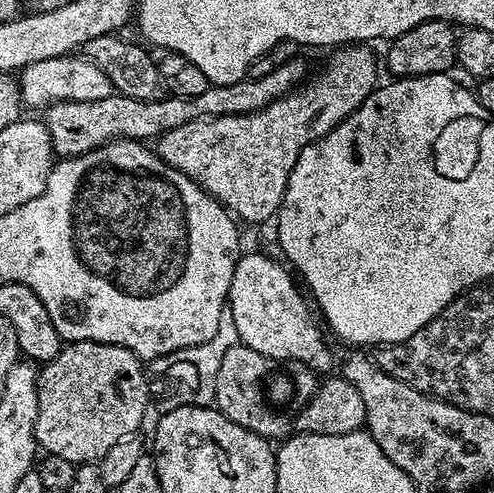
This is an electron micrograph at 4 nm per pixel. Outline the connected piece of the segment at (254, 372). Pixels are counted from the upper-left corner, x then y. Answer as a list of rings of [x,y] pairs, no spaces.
[[[244,345],[227,349],[227,353],[223,353],[223,362],[219,365],[219,377],[215,381],[215,406],[228,419],[235,421],[235,425],[243,425],[243,429],[262,435],[267,440],[281,441],[290,431],[281,427],[281,419],[269,419],[265,403],[261,403],[261,375],[270,375],[269,365],[270,360],[261,351]]]

